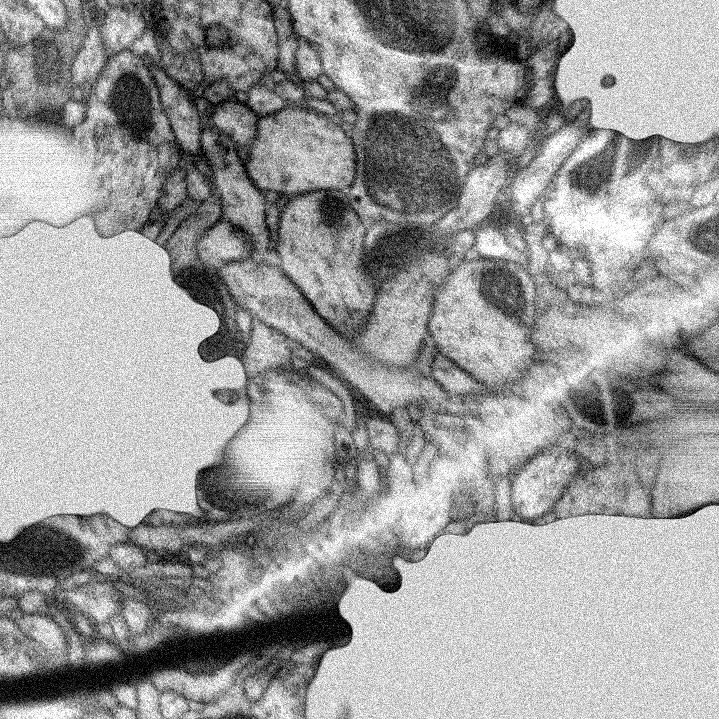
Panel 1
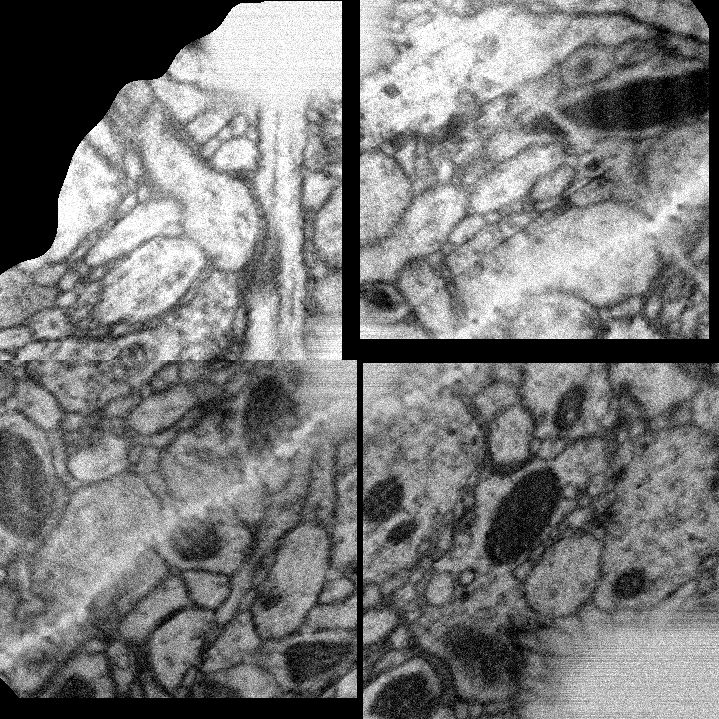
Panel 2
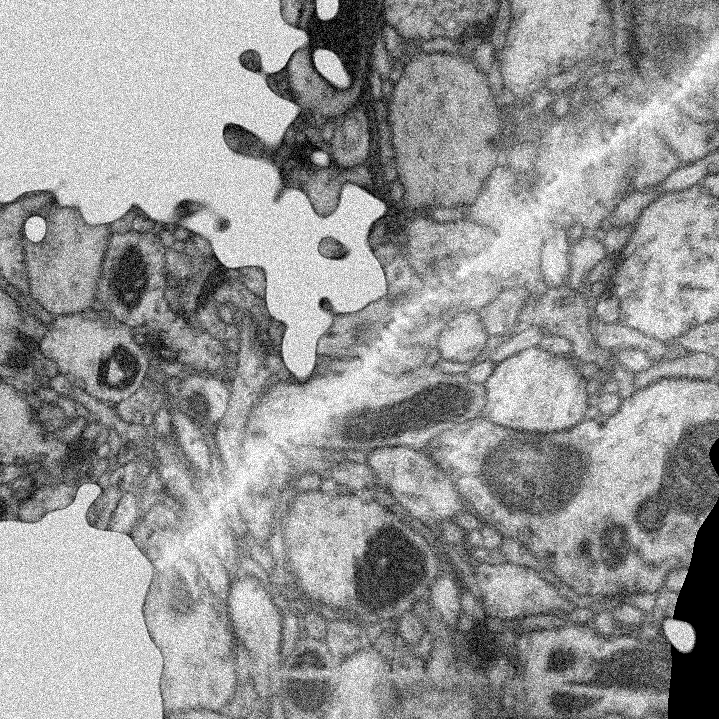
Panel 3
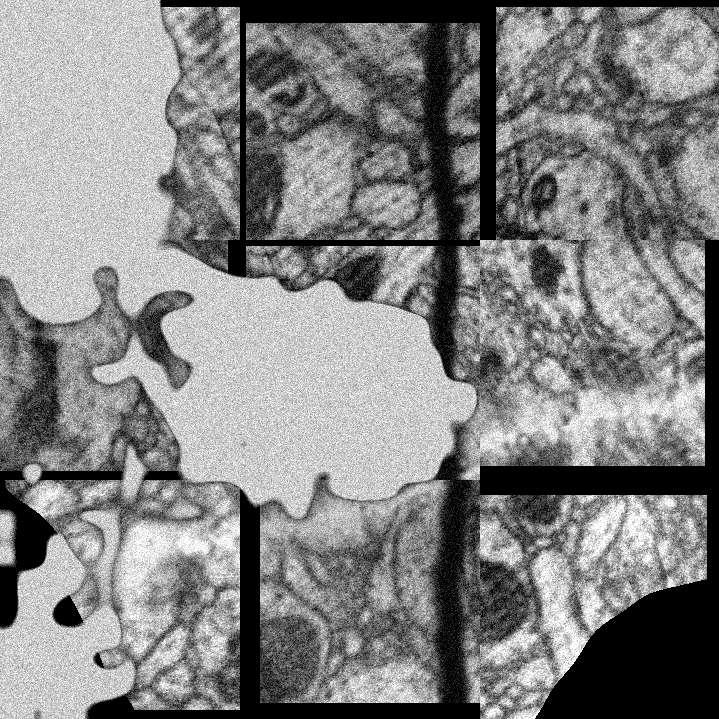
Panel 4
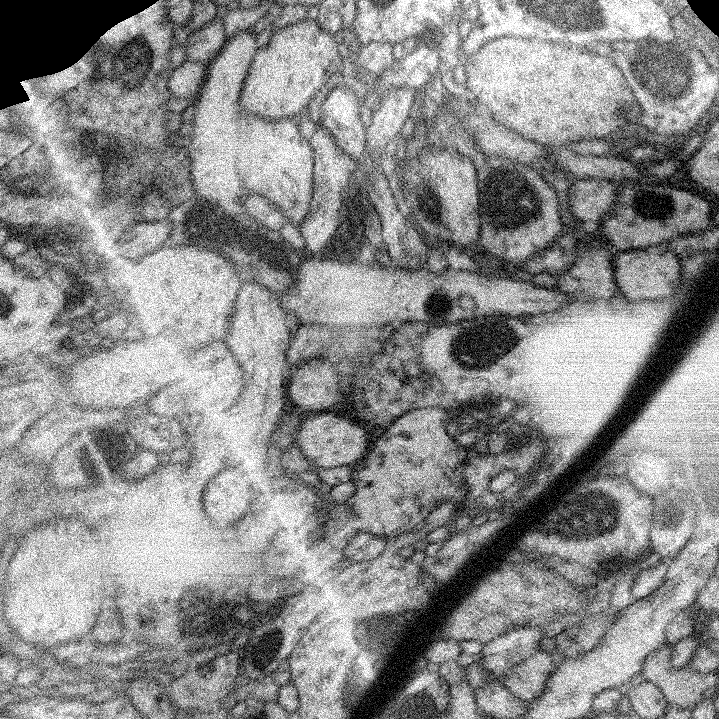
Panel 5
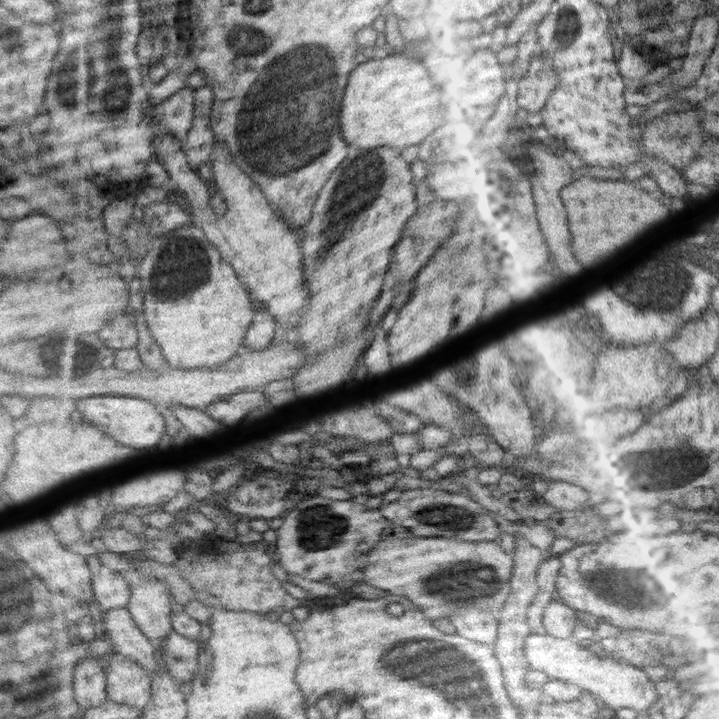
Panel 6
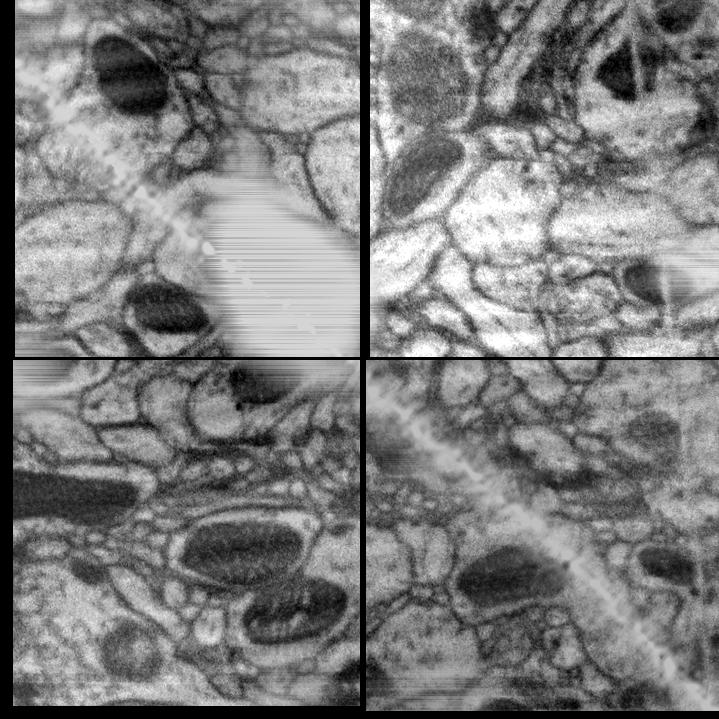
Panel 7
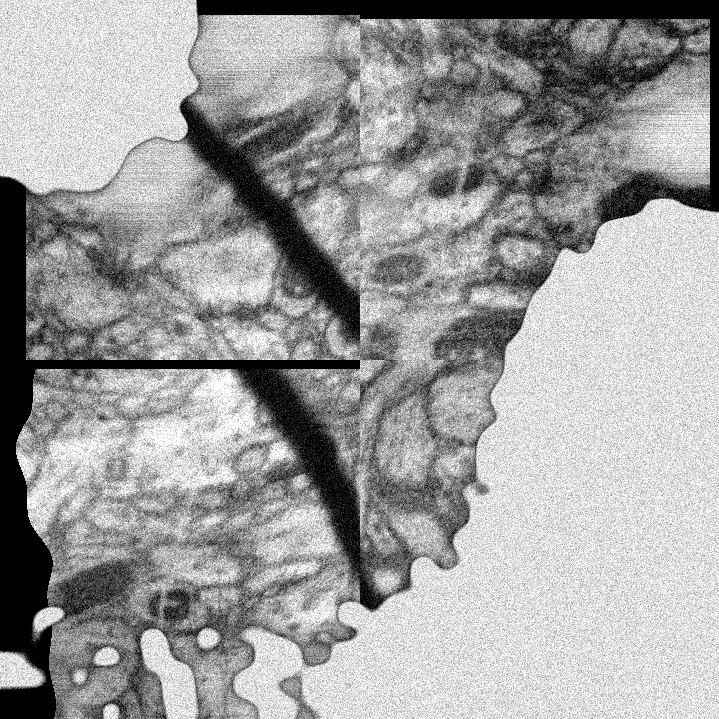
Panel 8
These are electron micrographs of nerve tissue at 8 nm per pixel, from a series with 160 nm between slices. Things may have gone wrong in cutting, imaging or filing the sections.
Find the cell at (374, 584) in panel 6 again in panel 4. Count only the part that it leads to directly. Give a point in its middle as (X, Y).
(629, 306)

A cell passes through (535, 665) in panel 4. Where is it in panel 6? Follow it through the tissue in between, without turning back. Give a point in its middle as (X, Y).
(695, 345)

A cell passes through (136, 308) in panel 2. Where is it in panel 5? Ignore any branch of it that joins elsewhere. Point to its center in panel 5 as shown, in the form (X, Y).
(296, 64)

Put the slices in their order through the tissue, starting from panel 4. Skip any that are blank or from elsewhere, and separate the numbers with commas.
4, 3, 6, 1, 7, 5, 8, 2

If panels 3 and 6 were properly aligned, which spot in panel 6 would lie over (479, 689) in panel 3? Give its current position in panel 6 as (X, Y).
(71, 173)

